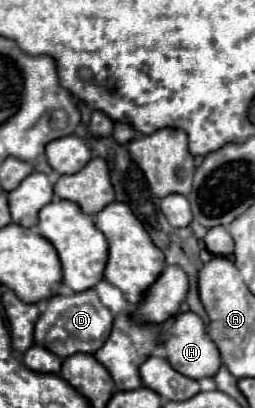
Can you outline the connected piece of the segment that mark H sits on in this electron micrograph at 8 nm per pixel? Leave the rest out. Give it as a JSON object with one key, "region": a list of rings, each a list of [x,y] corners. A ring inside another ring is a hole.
{"region":[[[194,312],[178,314],[174,334],[168,336],[164,348],[168,362],[194,380],[212,378],[222,366],[218,346],[208,338],[202,318]]]}

